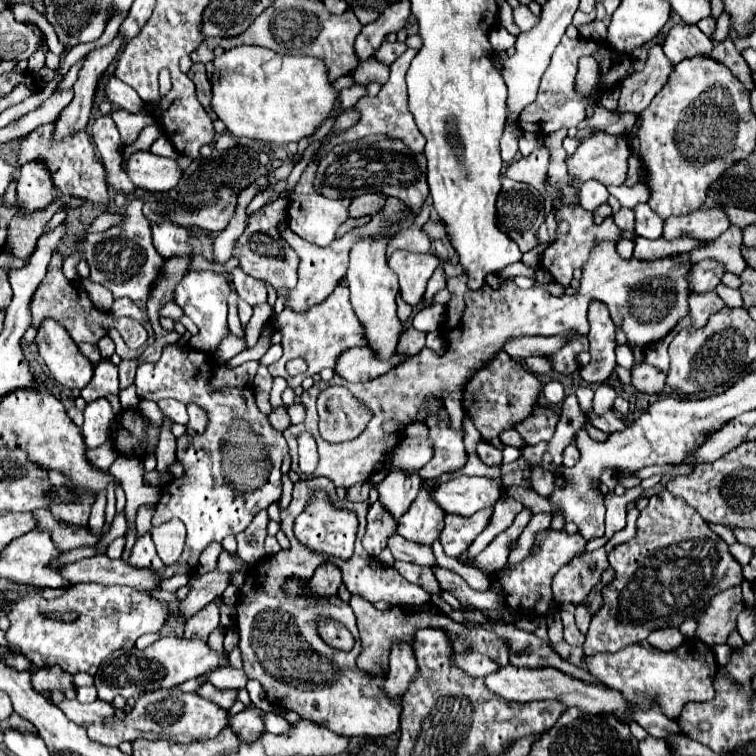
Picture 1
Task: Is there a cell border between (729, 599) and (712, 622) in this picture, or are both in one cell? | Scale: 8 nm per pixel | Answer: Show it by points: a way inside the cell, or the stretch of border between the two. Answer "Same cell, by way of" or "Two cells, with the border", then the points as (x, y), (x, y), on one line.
Same cell, by way of (723, 612)

